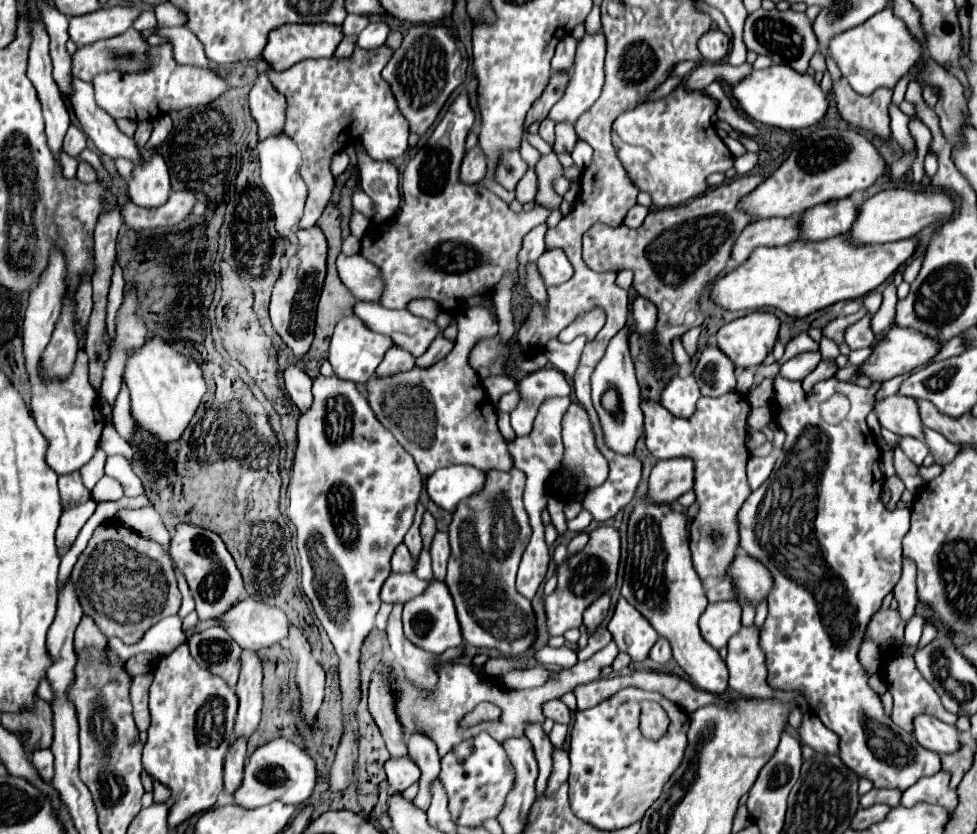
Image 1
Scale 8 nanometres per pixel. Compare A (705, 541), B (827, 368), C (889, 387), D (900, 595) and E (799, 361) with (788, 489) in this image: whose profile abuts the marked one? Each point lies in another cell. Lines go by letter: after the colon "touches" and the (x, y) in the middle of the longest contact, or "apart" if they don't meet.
A: touches (737, 519)
B: touches (812, 388)
C: touches (877, 391)
D: touches (900, 574)
E: touches (788, 379)

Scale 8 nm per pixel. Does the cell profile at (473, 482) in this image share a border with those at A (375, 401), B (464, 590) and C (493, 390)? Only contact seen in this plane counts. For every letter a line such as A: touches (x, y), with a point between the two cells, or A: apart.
A: touches (454, 466)
B: touches (472, 494)
C: apart

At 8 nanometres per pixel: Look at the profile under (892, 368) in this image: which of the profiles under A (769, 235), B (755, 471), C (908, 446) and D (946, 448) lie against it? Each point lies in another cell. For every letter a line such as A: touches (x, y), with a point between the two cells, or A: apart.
A: apart
B: apart
C: apart
D: apart

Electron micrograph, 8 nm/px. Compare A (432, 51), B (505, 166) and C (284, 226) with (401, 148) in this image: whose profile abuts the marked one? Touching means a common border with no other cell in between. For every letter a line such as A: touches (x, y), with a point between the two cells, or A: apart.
A: touches (392, 93)
B: apart
C: touches (300, 175)

